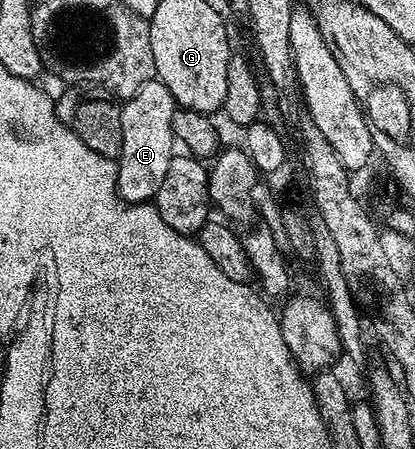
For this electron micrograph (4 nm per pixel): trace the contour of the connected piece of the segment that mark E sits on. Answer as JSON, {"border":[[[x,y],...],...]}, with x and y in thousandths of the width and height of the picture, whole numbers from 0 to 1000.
{"border":[[[376,174],[342,189],[333,207],[292,236],[296,314],[284,347],[280,421],[301,450],[352,452],[373,441],[424,336],[417,256],[427,243],[417,212]]]}

